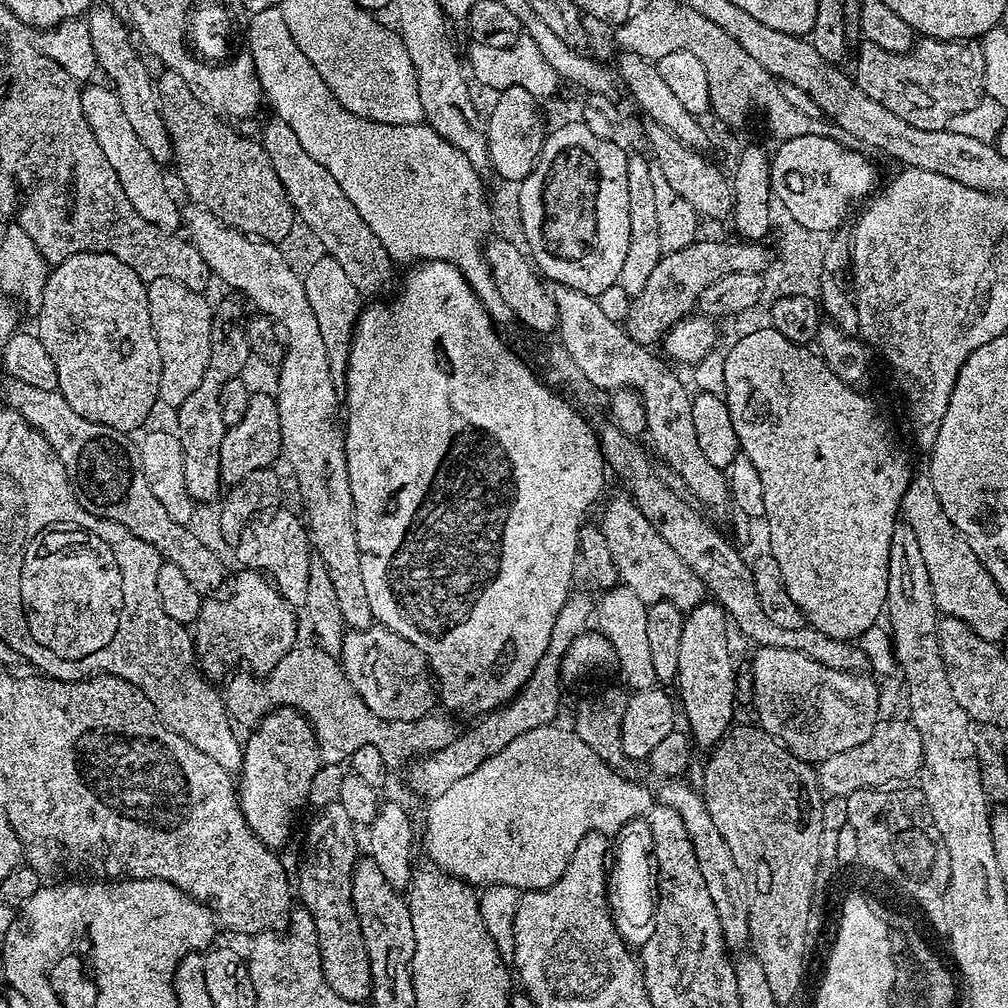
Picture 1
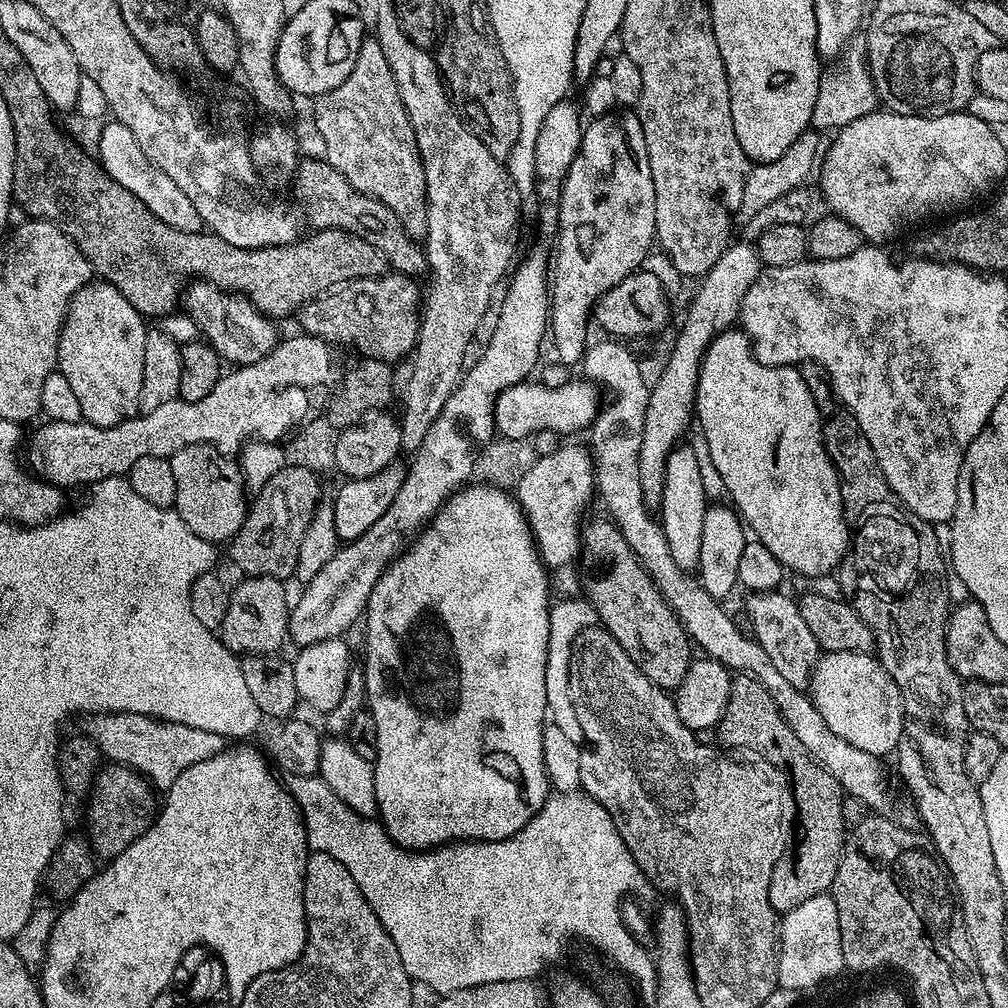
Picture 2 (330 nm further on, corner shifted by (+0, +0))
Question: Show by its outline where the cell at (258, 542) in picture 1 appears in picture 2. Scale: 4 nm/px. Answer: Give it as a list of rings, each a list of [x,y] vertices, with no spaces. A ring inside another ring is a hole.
[[[249,576],[231,589],[228,613],[224,619],[222,639],[227,651],[237,654],[263,656],[281,651],[280,643],[290,636],[290,600],[284,593],[285,585],[269,576]]]

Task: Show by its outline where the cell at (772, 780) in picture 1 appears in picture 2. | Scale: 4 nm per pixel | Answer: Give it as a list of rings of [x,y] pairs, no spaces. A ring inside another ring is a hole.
[[[733,675],[730,698],[726,702],[726,710],[722,714],[718,725],[719,732],[721,740],[719,743],[725,749],[745,748],[746,751],[753,752],[748,754],[764,760],[767,764],[782,766],[783,771],[790,777],[792,793],[796,799],[796,823],[798,825],[798,839],[794,844],[796,865],[792,868],[792,877],[789,880],[783,874],[780,874],[770,882],[770,906],[772,909],[777,914],[785,914],[794,910],[795,907],[801,906],[802,902],[806,902],[807,899],[827,893],[833,881],[832,873],[834,870],[838,870],[838,862],[840,861],[840,855],[844,852],[844,841],[846,839],[846,824],[844,828],[846,793],[840,787],[840,783],[819,762],[808,755],[806,749],[798,742],[798,738],[794,738],[794,730],[790,730],[790,726],[786,726],[778,706],[774,706],[774,698],[770,698],[767,690],[752,676]]]

